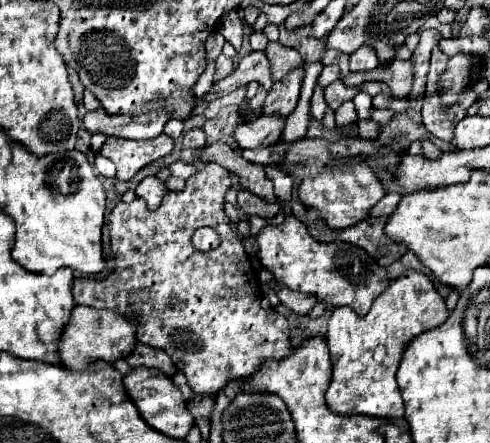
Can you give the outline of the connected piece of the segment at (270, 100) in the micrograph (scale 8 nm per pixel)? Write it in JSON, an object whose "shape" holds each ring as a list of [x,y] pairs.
{"shape":[[[298,66],[298,68],[290,70],[280,82],[274,82],[272,90],[266,96],[262,112],[264,114],[288,116],[296,108],[296,104],[298,104],[302,80],[304,80],[304,68]]]}

